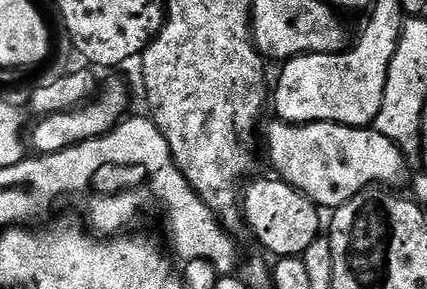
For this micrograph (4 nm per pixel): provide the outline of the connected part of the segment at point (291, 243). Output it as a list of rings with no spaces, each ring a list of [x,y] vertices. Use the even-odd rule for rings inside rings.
[[[251,181],[242,189],[242,212],[247,228],[252,228],[257,243],[266,252],[273,253],[273,258],[276,259],[303,257],[306,247],[310,247],[310,243],[314,243],[314,239],[321,236],[321,210],[310,198],[285,181]]]

